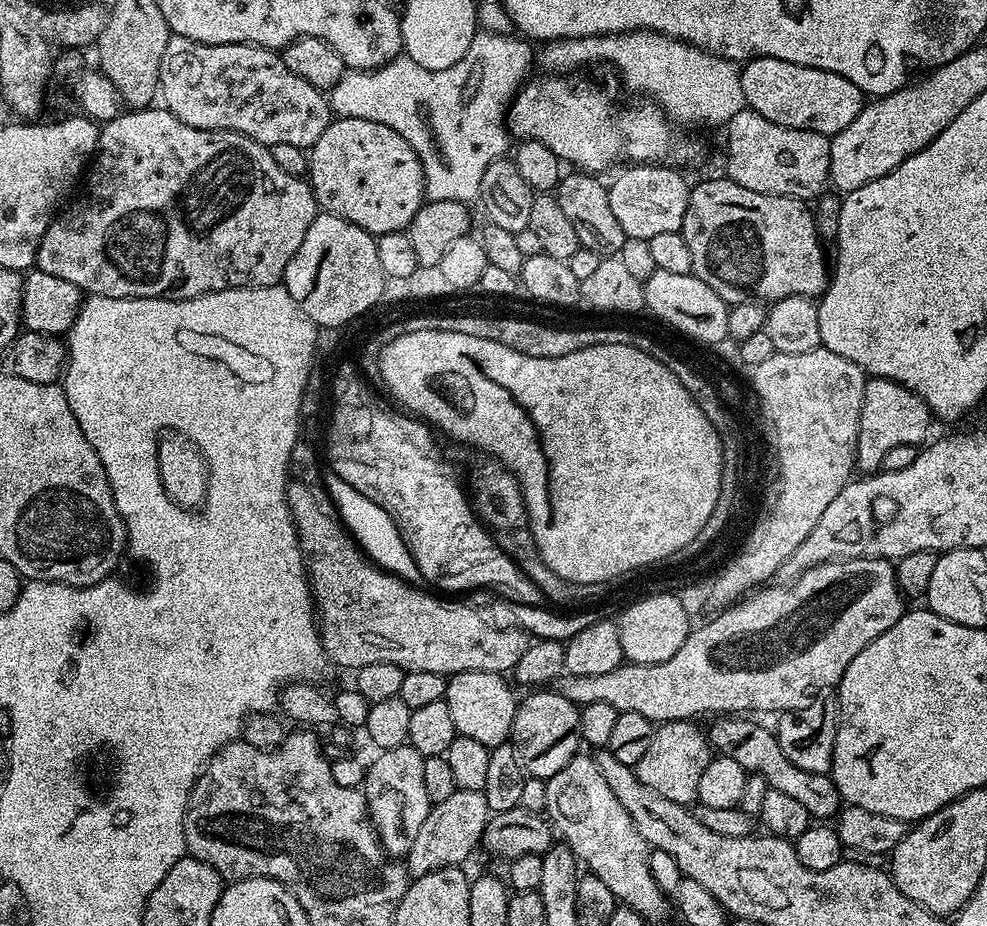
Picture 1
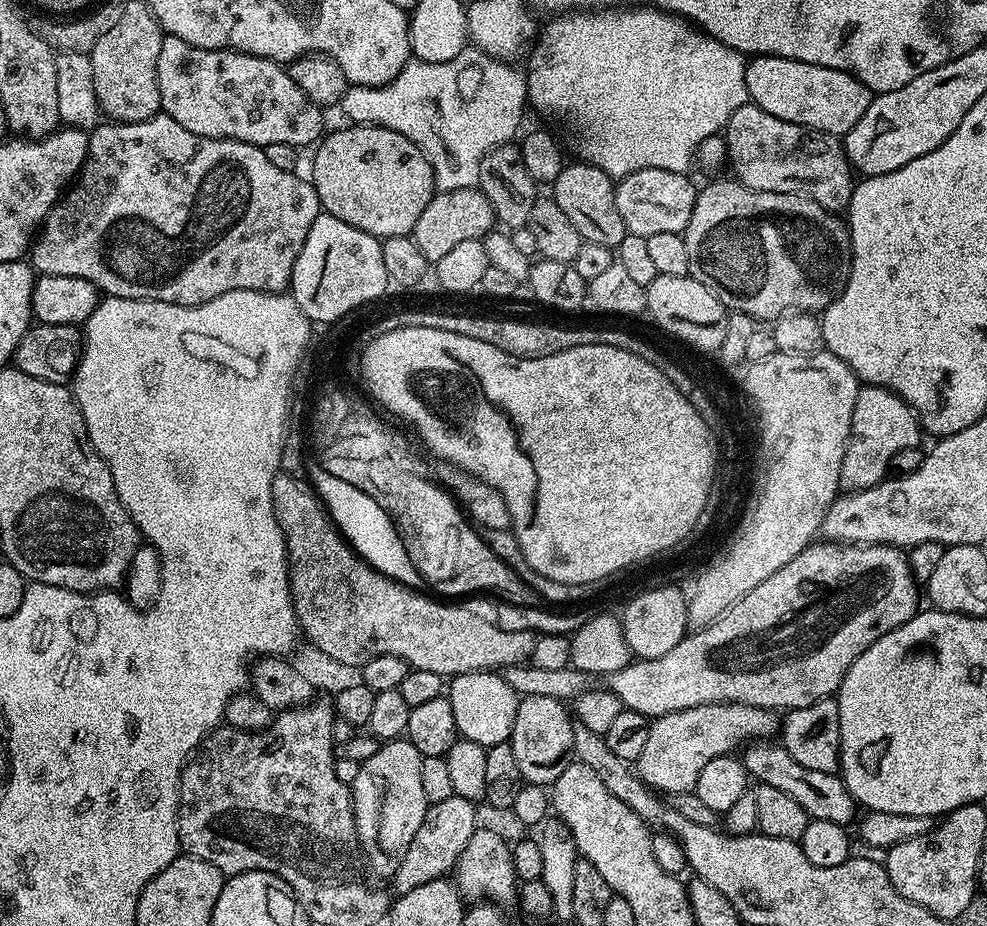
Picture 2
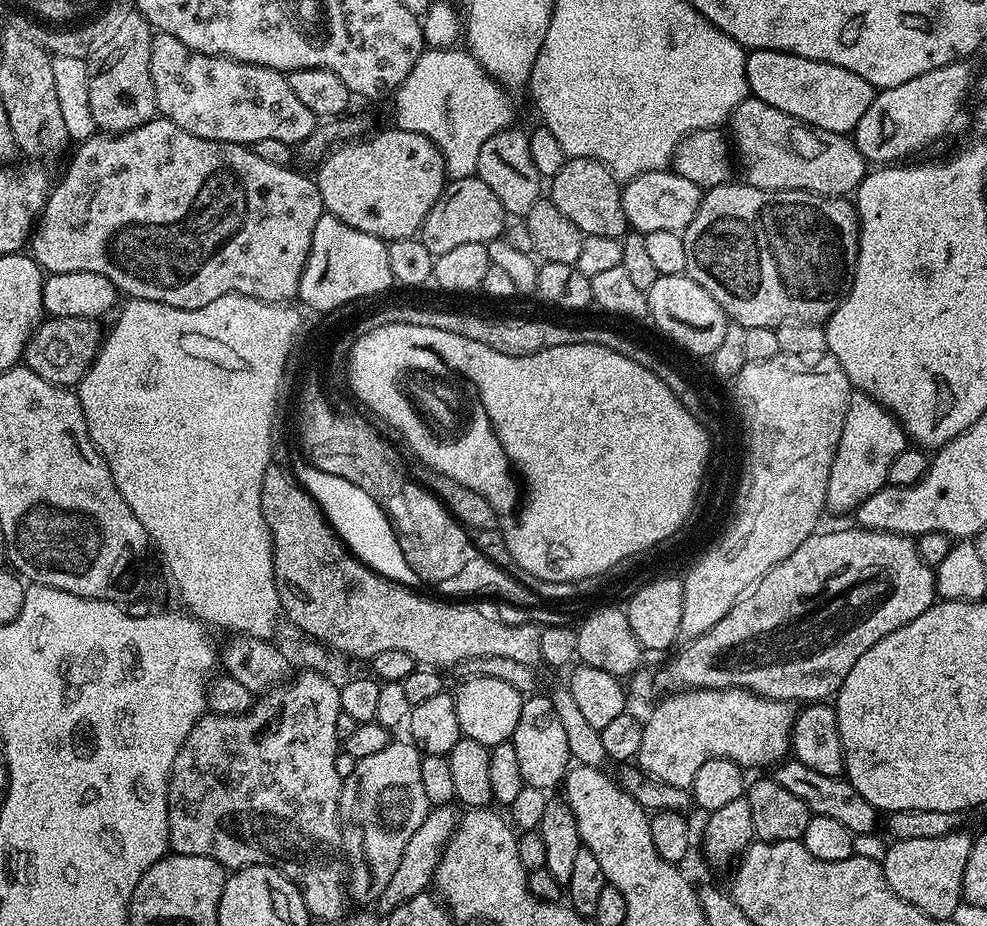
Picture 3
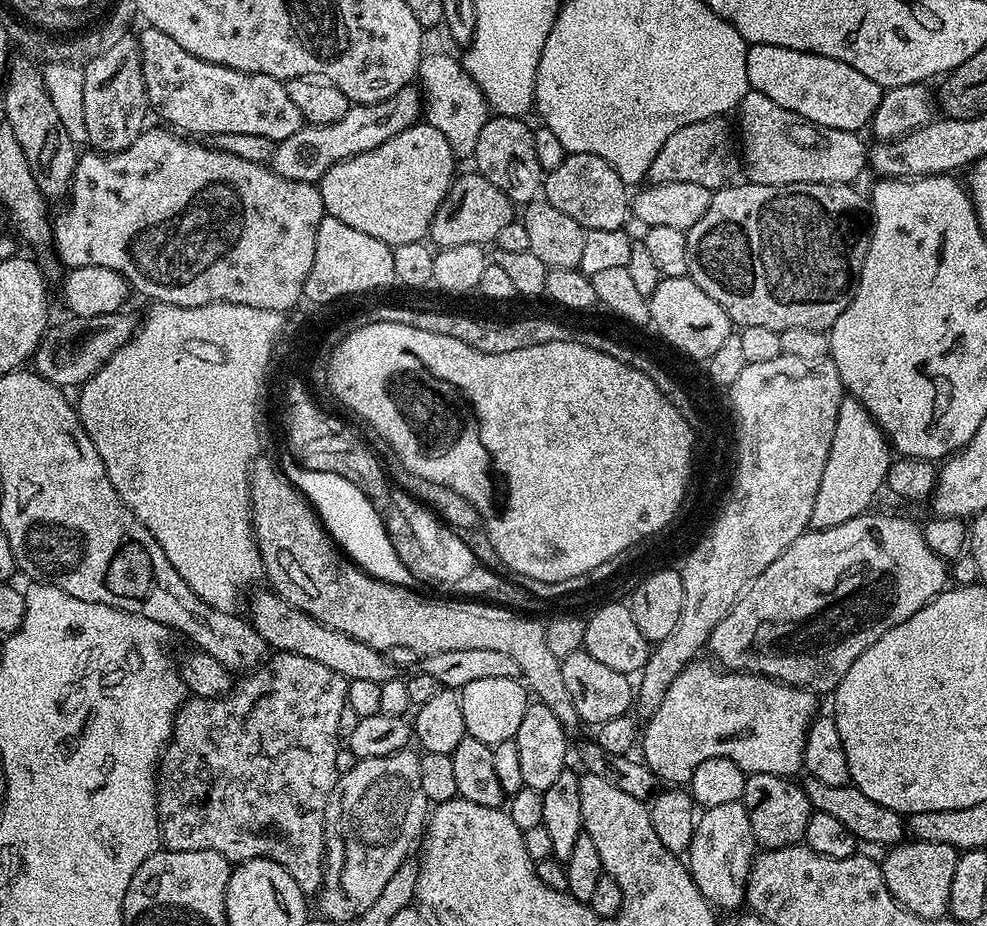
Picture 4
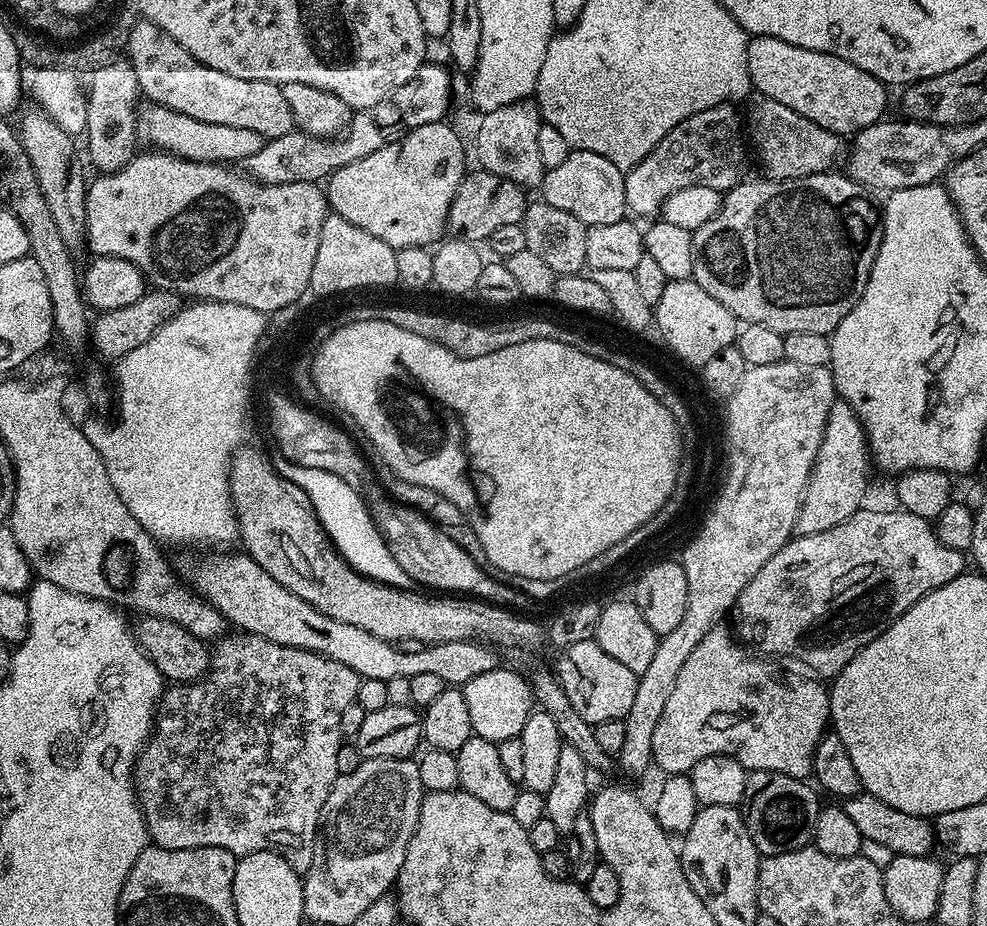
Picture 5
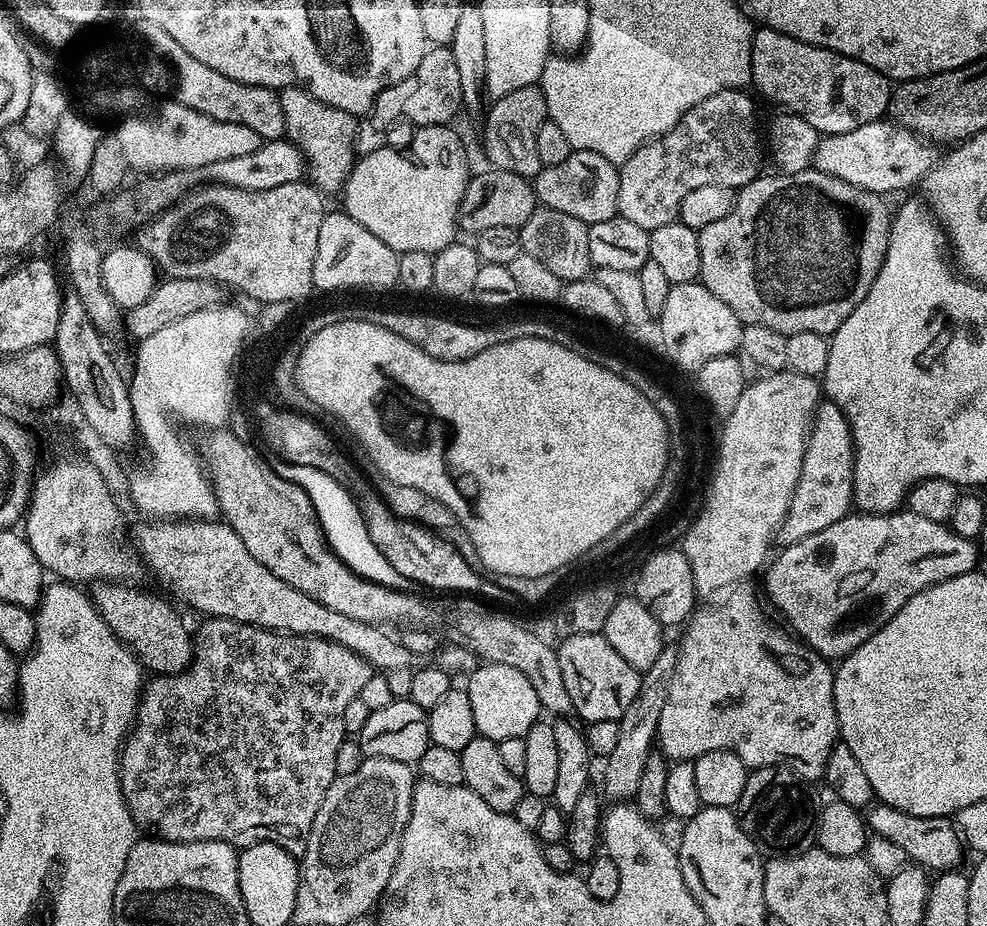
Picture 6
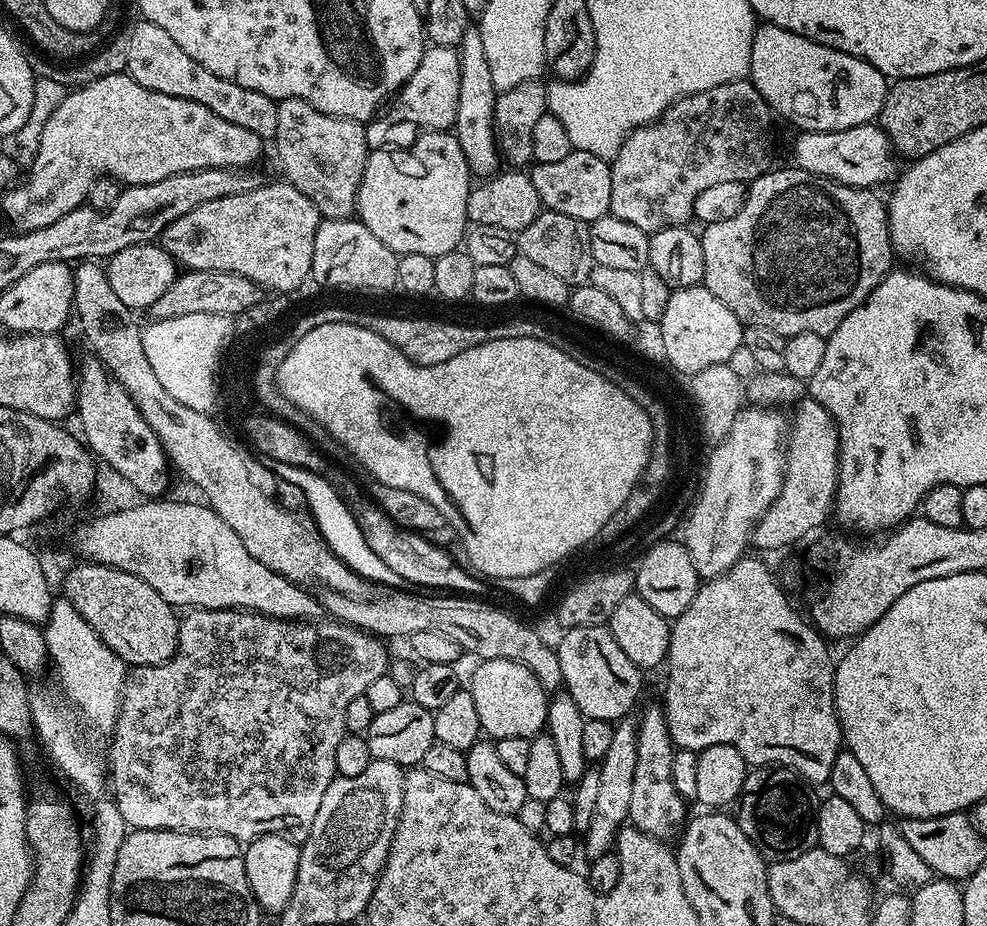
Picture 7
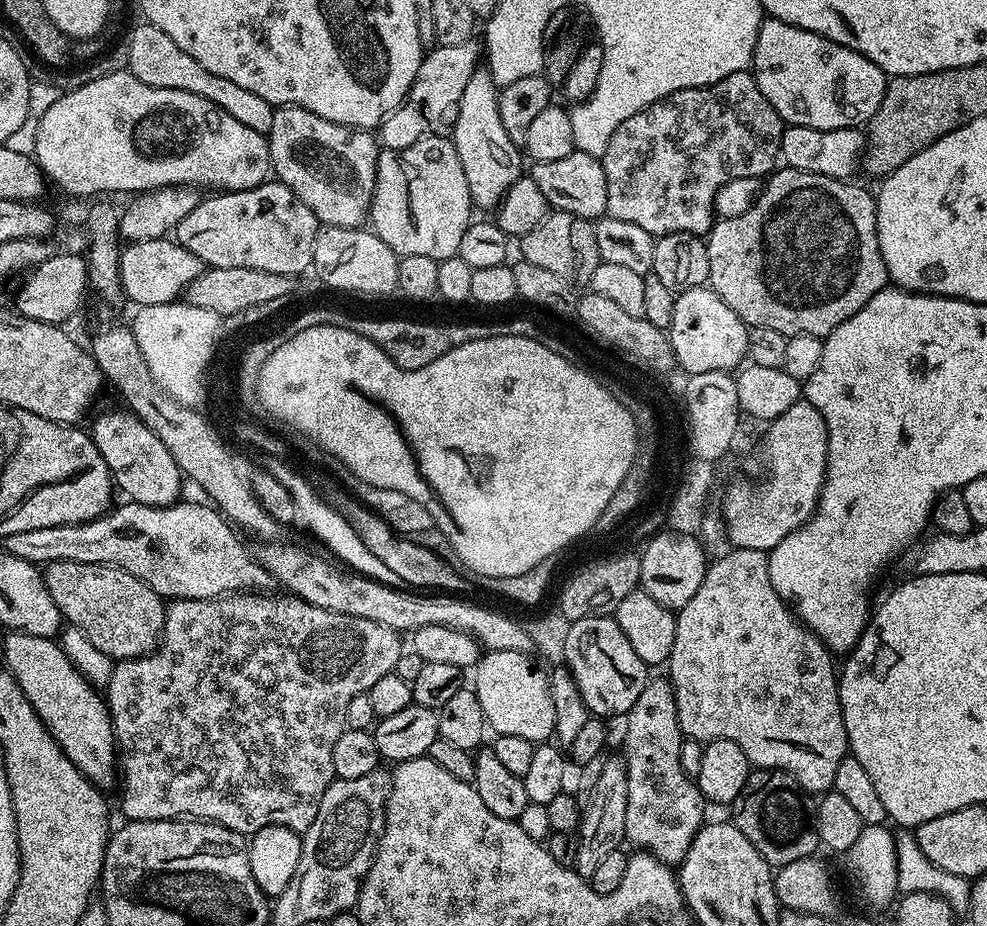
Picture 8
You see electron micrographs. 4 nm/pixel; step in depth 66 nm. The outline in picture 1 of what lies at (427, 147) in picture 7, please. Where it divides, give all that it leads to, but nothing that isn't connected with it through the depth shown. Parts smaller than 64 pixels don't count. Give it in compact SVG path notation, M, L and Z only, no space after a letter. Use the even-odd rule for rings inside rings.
M341 116L333 119L326 130L322 130L322 138L311 146L306 176L316 195L316 203L323 211L346 218L346 222L354 222L375 237L387 232L405 231L426 200L424 167L410 142L390 126L382 126L382 122L370 122L366 118Z

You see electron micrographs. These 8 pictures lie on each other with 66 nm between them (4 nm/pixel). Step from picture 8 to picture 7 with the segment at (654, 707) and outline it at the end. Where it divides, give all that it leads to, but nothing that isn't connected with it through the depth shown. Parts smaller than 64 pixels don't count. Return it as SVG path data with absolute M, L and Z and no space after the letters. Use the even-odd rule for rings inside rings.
M663 707L648 708L644 712L644 717L639 717L636 725L636 741L638 762L634 766L634 787L630 793L627 823L650 836L668 838L666 836L674 835L675 837L686 820L686 815L684 816L686 800L675 790L671 777L674 745L668 733Z

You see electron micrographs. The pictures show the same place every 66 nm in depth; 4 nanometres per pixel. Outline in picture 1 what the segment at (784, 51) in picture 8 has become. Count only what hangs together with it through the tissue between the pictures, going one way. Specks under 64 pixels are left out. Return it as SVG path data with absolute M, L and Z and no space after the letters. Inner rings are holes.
M757 56L741 67L740 77L745 105L763 118L779 126L816 131L829 138L845 130L866 105L865 92L854 86L850 78L830 70L782 62L782 58Z

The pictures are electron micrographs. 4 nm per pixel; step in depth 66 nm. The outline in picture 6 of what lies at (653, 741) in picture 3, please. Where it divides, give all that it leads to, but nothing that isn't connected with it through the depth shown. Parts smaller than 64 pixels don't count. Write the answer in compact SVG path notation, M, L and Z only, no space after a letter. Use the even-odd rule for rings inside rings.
M740 592L737 596L722 601L721 604L712 604L709 608L702 608L687 621L686 627L683 629L683 631L685 630L684 637L681 638L680 644L678 643L676 648L676 669L670 686L670 694L666 697L666 706L662 706L662 718L658 718L655 743L658 745L659 751L672 762L695 762L699 756L710 750L730 750L734 754L738 754L738 758L742 758L742 762L748 765L749 769L779 766L789 768L794 775L805 782L819 781L826 770L826 758L830 756L830 750L838 742L840 735L834 706L833 665L823 656L819 656L811 646L797 639L787 627L781 626L775 619L767 620L763 610L756 605L755 598L748 592Z

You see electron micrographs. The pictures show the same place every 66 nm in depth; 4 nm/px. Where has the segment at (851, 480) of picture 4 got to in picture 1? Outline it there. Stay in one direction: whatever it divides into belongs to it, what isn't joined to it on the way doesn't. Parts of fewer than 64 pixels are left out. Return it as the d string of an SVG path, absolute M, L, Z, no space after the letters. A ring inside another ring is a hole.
M877 376L865 379L862 414L858 422L856 468L864 474L881 471L882 458L886 458L886 453L893 446L923 445L929 439L928 427L931 424L934 424L933 414L917 392L911 392L893 380L883 380Z

